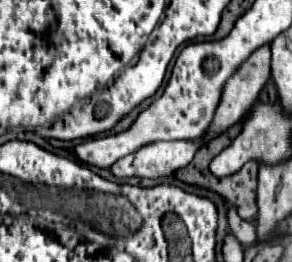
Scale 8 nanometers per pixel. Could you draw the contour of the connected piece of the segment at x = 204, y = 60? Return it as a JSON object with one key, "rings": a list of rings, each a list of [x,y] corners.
{"rings":[[[228,34],[222,40],[190,42],[178,54],[172,76],[164,88],[164,94],[154,100],[146,110],[138,114],[134,124],[118,134],[96,138],[90,142],[82,142],[74,148],[74,154],[90,166],[110,168],[118,158],[140,150],[146,144],[156,140],[198,140],[204,136],[214,110],[220,102],[220,92],[226,80],[236,72],[238,64],[250,56],[258,46],[246,46],[238,34]]]}

